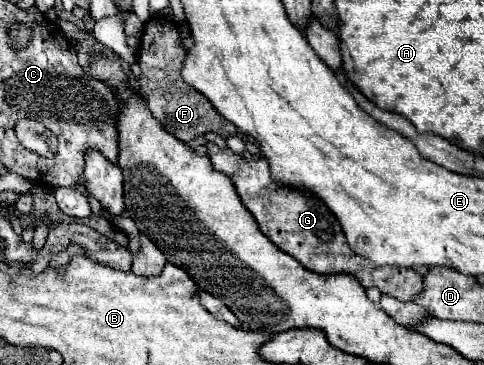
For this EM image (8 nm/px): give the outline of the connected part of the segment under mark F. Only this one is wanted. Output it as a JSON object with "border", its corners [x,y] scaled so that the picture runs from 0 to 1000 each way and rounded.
{"border":[[[314,44],[302,60],[285,132],[285,175],[293,186],[293,208],[285,214],[285,230],[302,263],[310,307],[339,340],[339,351],[351,367],[360,367],[376,389],[393,389],[409,373],[421,373],[426,362],[446,362],[463,378],[483,373],[488,345],[463,329],[417,252],[401,247],[393,230],[380,225],[372,203],[380,164],[384,164],[384,132],[376,132],[376,104],[364,66],[347,49]]]}

